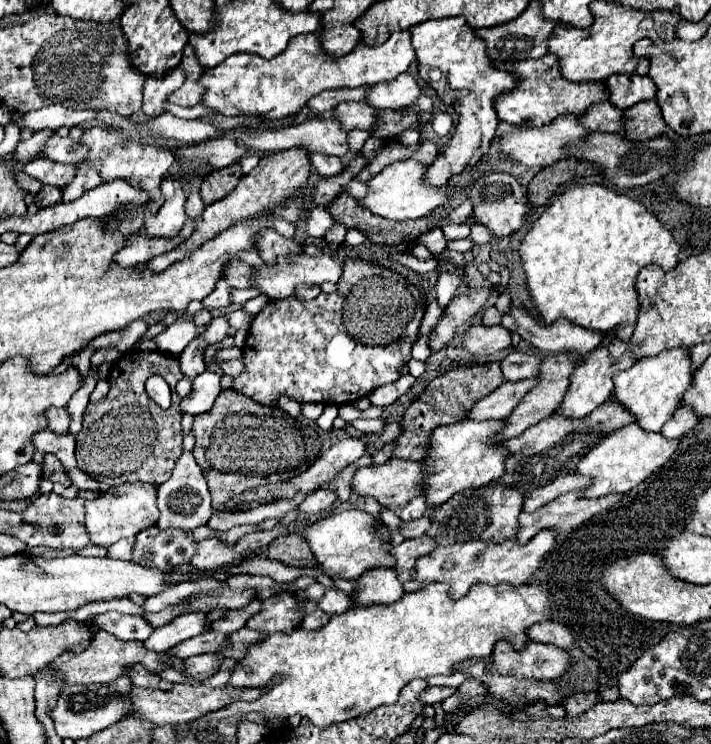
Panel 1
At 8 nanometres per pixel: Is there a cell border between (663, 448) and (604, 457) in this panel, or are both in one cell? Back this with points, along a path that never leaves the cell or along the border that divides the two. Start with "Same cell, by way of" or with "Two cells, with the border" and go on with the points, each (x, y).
Same cell, by way of (633, 453)

